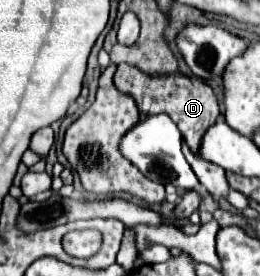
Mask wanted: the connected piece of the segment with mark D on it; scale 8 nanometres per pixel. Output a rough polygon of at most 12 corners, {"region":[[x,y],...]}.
{"region":[[119,65],[113,83],[143,119],[167,113],[199,155],[221,111],[201,79]]}

